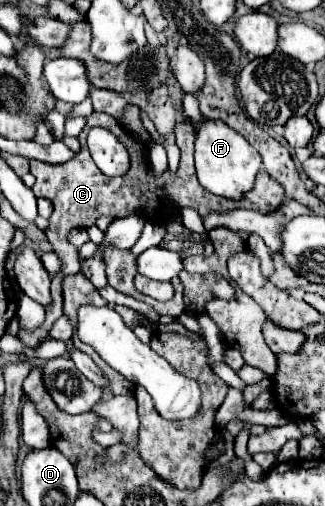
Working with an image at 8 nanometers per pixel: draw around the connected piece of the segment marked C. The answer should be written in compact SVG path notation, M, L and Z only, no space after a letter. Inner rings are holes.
M93 113L89 119L87 119L87 125L85 129L81 131L79 135L79 141L81 141L81 151L77 153L75 159L67 161L67 163L59 163L59 165L51 165L51 163L43 163L43 161L31 161L31 173L35 175L35 185L33 185L33 193L37 197L47 197L51 199L53 203L53 215L49 217L49 227L45 231L47 239L51 241L51 245L55 247L55 253L61 257L63 261L63 267L61 271L53 277L51 281L51 305L45 309L45 321L33 329L33 331L27 331L19 325L19 337L25 345L29 347L37 347L41 341L47 339L47 333L51 329L51 325L63 315L63 297L61 297L61 279L65 275L71 275L71 273L79 273L79 261L73 259L77 257L75 255L75 247L67 241L67 235L71 229L77 229L77 227L91 227L95 225L97 217L101 217L103 213L109 213L113 219L117 217L127 217L131 213L135 215L141 215L146 220L159 221L159 211L164 219L177 215L179 209L183 207L191 207L199 213L199 217L205 217L213 211L219 211L219 213L225 213L225 211L233 211L233 209L253 209L253 211L259 211L259 213L271 213L275 209L279 209L279 203L283 201L283 195L285 195L285 189L275 181L271 179L265 171L259 171L257 173L257 179L255 179L255 185L251 191L247 191L239 201L233 201L233 199L223 199L223 197L215 197L211 195L209 191L205 191L203 187L199 187L199 181L195 177L195 167L193 167L193 141L195 141L195 127L191 123L185 123L185 121L177 121L175 125L175 141L181 149L181 161L179 161L179 169L175 173L171 173L169 169L157 177L149 165L149 147L145 143L139 143L135 141L129 133L127 133L127 151L129 151L129 157L131 157L131 169L121 175L121 177L107 177L103 175L97 165L93 163L89 151L87 151L87 133L91 127L107 127L105 119L113 119L111 115L107 113Z

